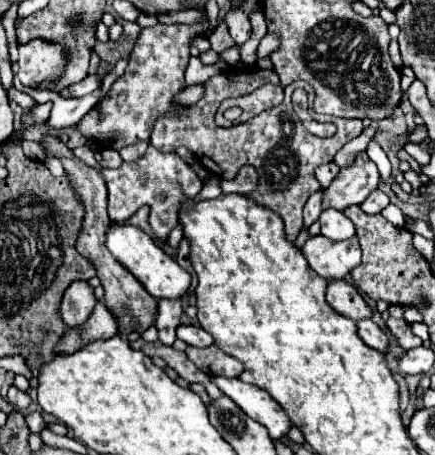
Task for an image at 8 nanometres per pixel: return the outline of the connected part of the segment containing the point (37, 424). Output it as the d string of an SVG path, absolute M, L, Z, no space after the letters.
M39 412L27 414L25 420L27 420L27 426L29 426L29 430L31 430L33 434L41 434L41 430L45 428L45 420L43 420L43 416L41 416Z

